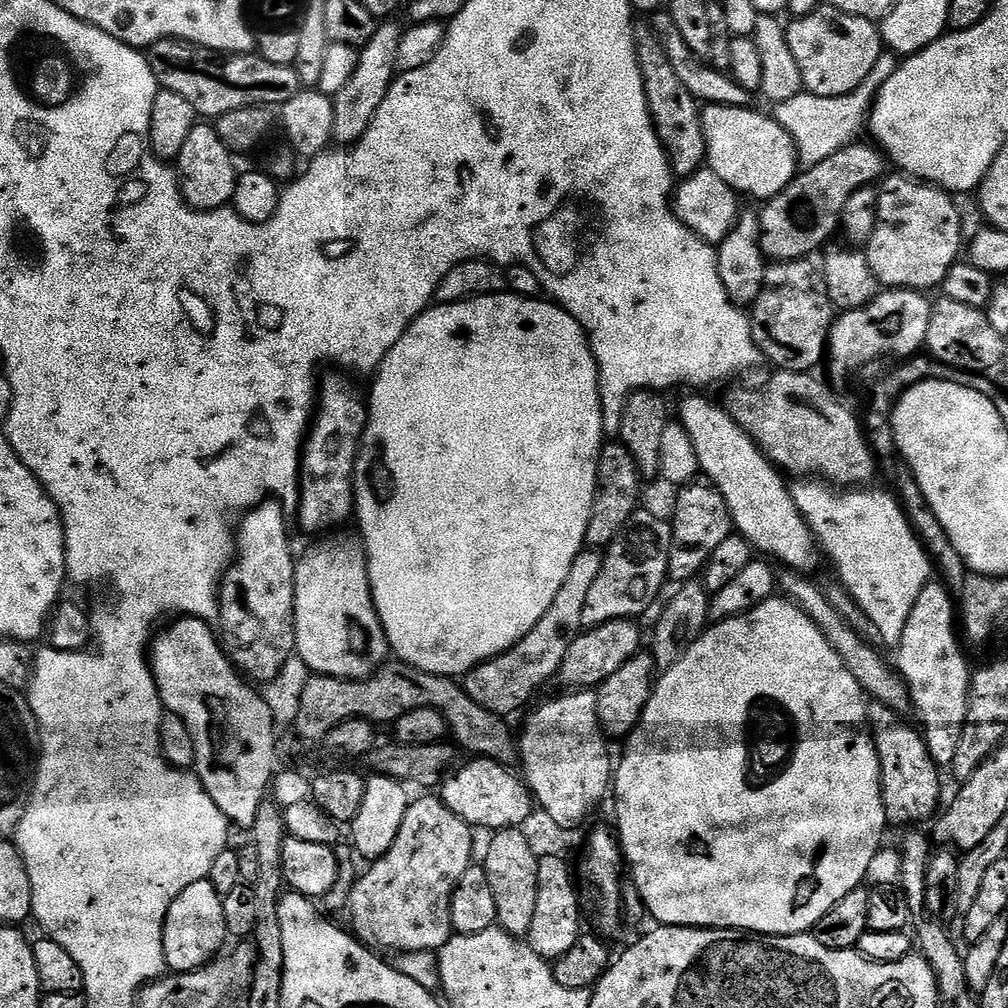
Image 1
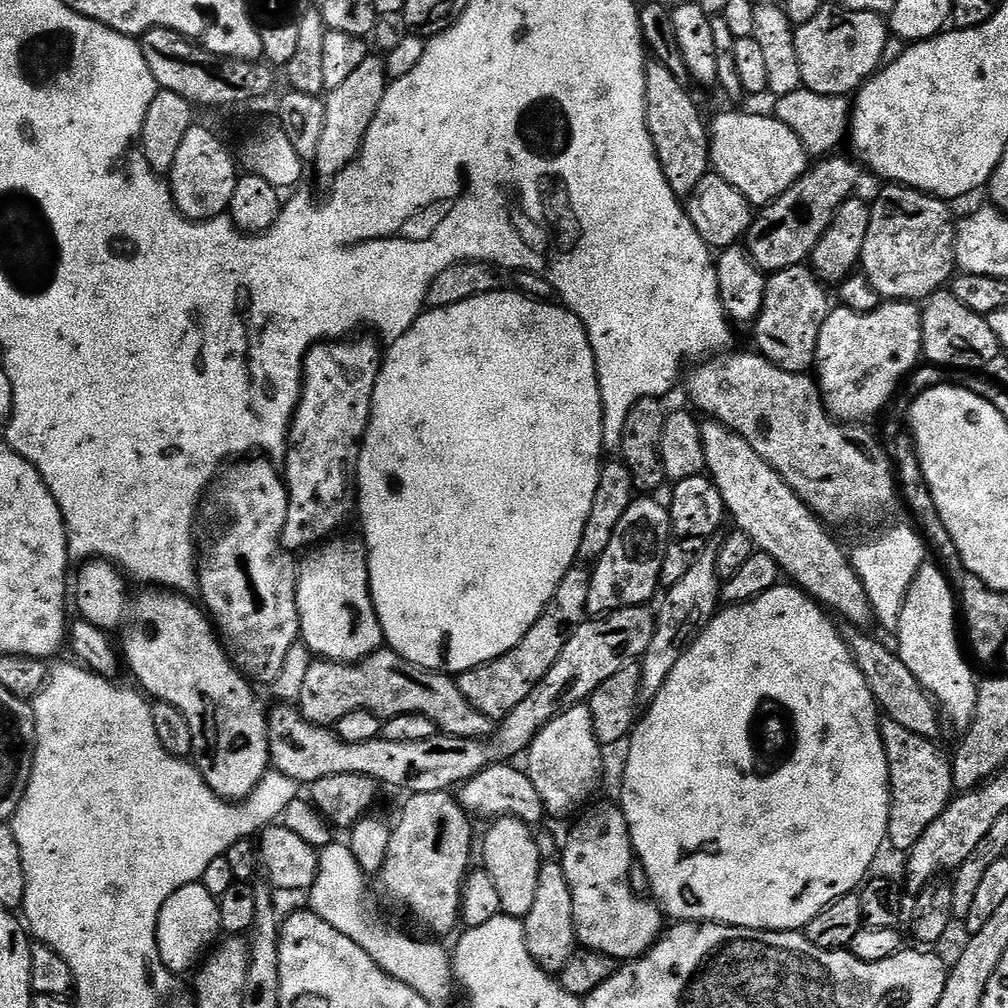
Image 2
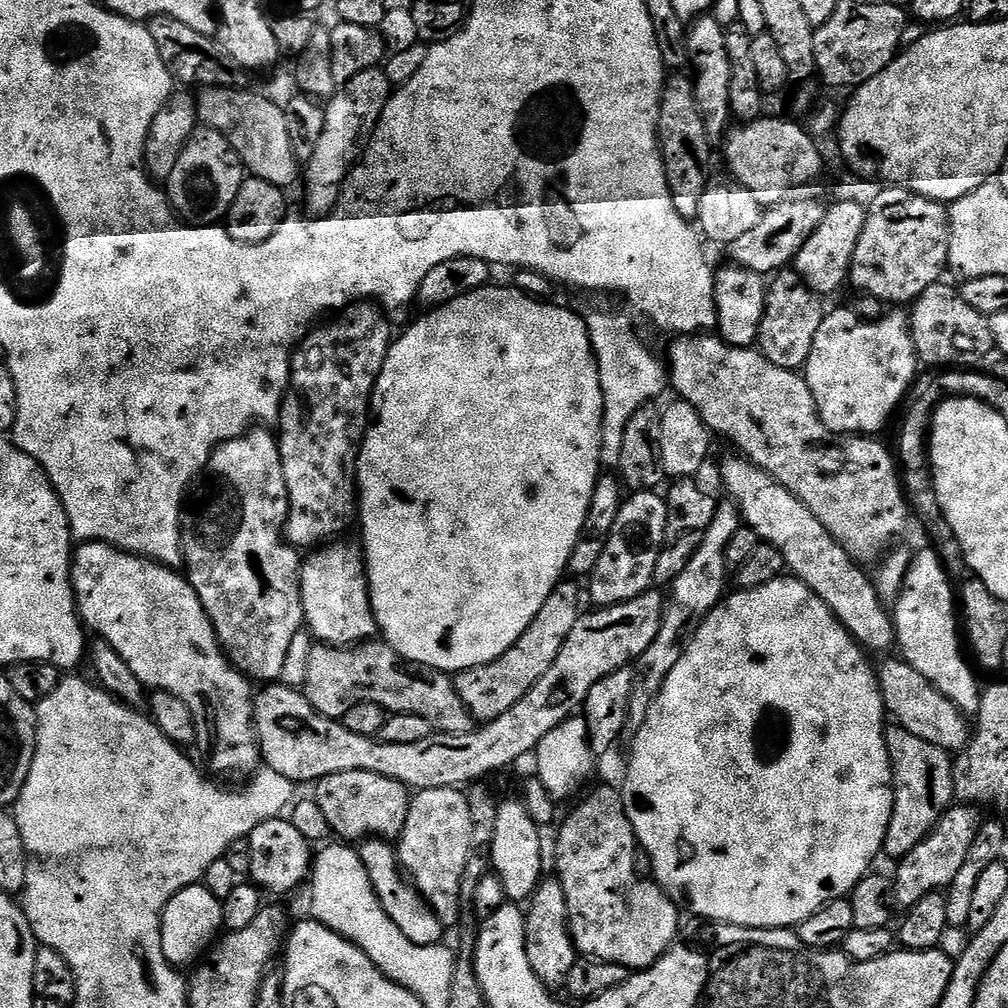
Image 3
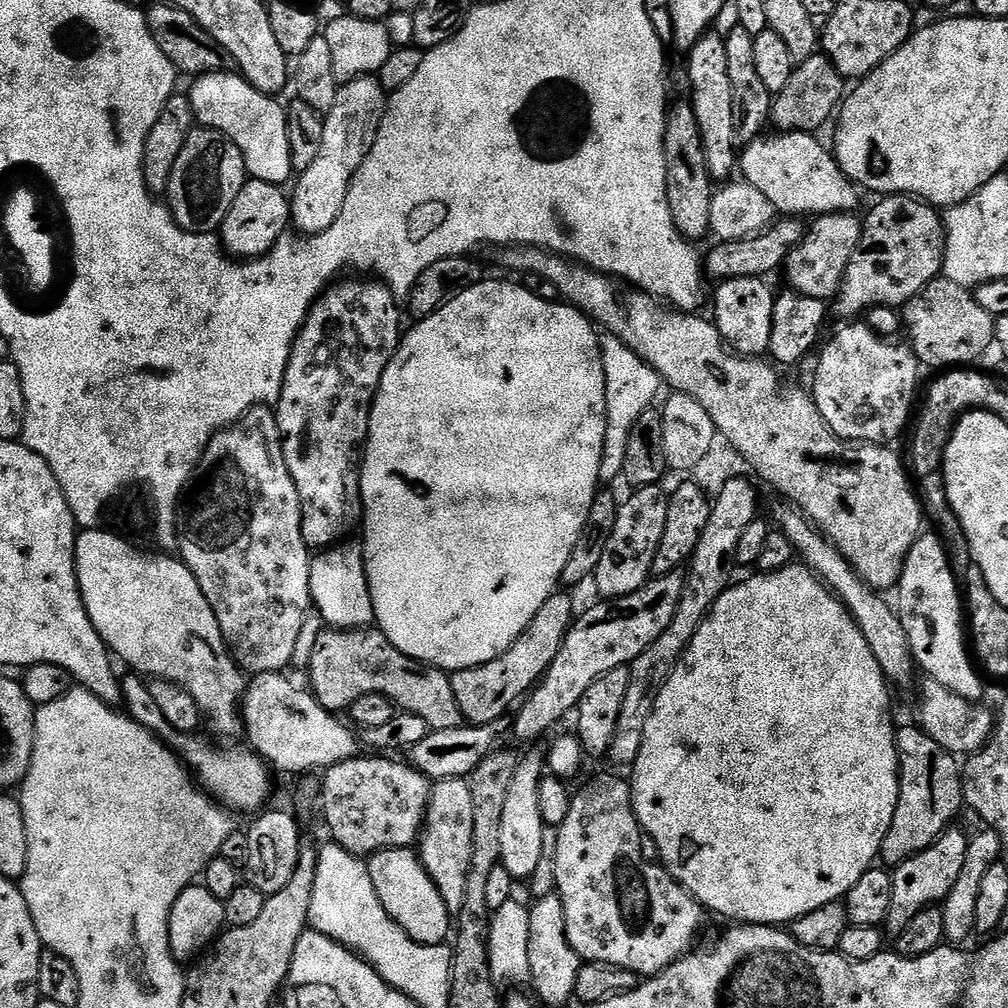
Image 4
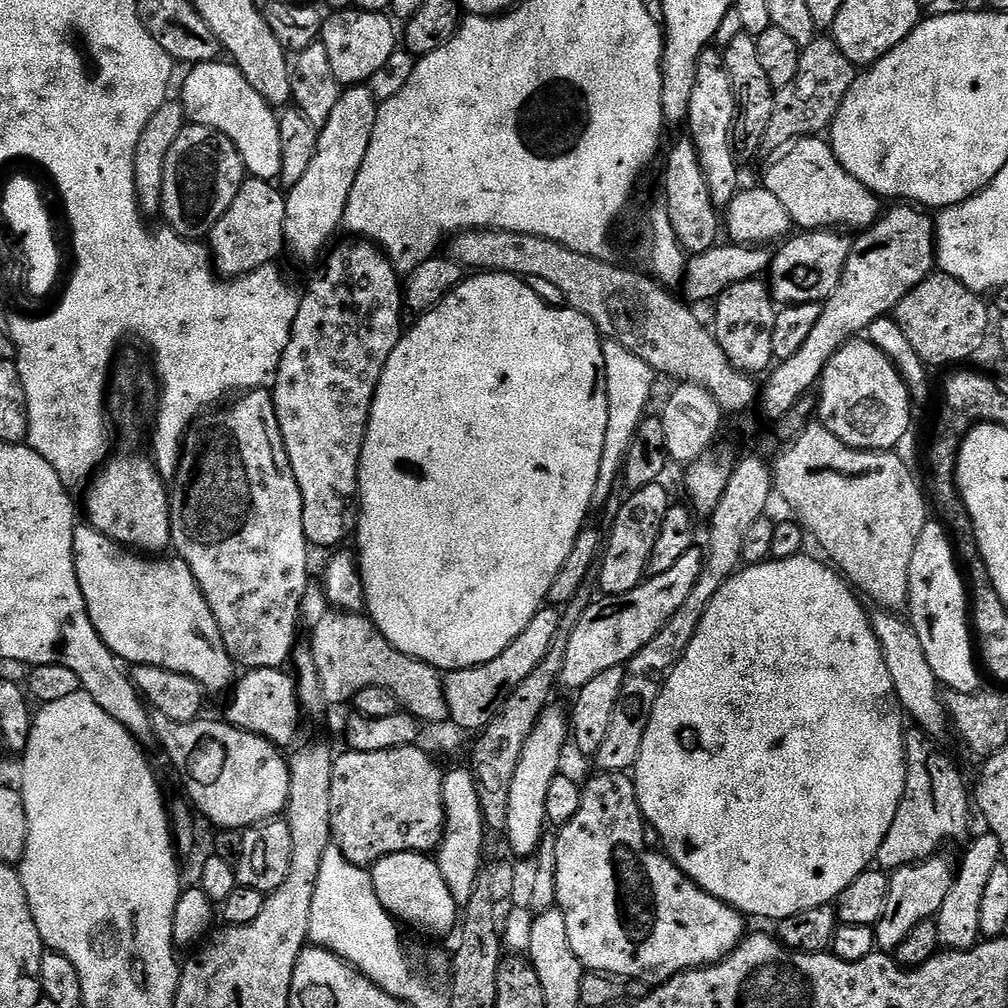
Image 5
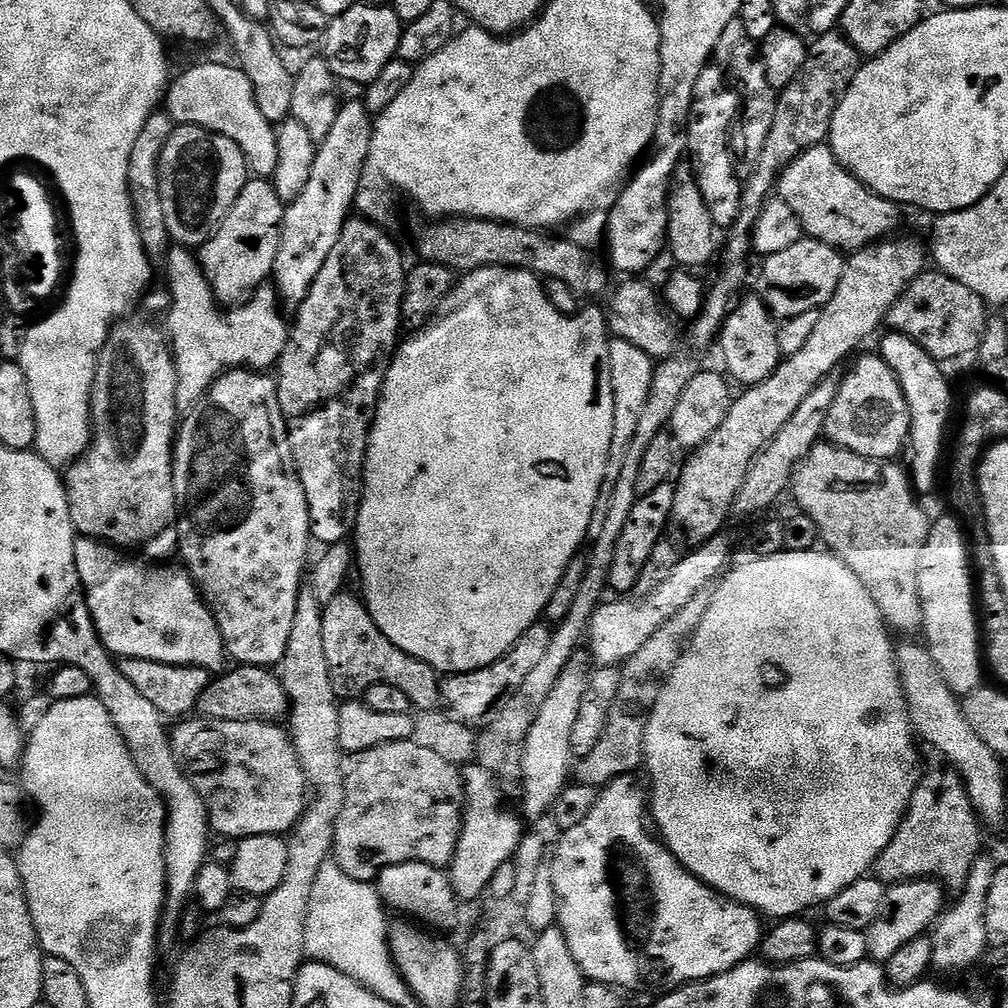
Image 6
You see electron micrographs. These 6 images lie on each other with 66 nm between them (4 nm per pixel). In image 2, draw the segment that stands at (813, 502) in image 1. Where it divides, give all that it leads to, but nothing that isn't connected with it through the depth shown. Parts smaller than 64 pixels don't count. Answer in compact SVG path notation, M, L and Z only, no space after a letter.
M888 528L850 552L852 569L866 588L866 598L870 598L872 615L888 630L895 630L900 625L900 615L910 586L926 562L926 544L921 533L912 528Z

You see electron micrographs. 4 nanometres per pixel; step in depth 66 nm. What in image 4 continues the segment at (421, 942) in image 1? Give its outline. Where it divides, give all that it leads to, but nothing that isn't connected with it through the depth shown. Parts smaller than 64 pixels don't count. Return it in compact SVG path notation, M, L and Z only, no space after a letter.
M467 779L438 780L432 784L428 812L418 841L418 855L430 874L442 902L449 912L458 914L466 898L466 870L470 870L470 854L474 838L474 806L470 806L470 786Z

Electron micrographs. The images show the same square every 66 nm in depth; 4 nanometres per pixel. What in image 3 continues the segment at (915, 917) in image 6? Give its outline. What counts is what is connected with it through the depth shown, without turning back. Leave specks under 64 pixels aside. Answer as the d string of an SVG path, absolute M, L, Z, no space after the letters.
M953 806L934 826L932 833L910 850L910 854L899 857L900 864L894 871L894 894L897 905L907 910L914 902L926 898L926 894L946 890L958 875L958 869L966 862L966 854L970 854L970 846L974 846L976 835L982 823L982 816L975 807Z

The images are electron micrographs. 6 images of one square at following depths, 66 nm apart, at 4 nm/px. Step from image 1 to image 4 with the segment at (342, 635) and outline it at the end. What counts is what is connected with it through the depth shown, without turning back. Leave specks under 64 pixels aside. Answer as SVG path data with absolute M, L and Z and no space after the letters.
M341 542L323 549L320 557L315 557L310 566L310 594L312 603L320 612L325 625L332 630L346 628L366 628L376 624L376 611L372 605L372 595L368 576L364 573L364 545Z

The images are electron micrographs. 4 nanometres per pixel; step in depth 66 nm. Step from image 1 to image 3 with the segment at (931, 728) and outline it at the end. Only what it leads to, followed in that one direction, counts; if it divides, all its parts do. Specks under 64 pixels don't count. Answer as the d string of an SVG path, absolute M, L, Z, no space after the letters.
M928 548L922 549L917 556L913 555L909 559L904 585L894 601L899 655L910 666L914 666L914 670L918 670L918 674L929 680L942 695L950 698L950 702L954 702L954 706L958 706L961 712L974 714L980 709L982 684L976 681L976 676L972 673L973 665L968 665L960 653L962 636L961 633L960 636L956 633L958 612L956 616L956 604L952 601L953 581L949 579L939 552Z

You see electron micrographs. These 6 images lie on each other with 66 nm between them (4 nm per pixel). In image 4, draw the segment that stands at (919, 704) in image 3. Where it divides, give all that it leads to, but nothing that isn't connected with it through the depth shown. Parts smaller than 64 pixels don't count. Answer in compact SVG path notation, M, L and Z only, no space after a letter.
M925 679L924 685L920 688L920 705L916 708L915 723L942 750L949 752L957 758L973 756L978 750L987 746L988 740L992 737L994 727L993 709L983 708L983 703L975 700L967 700L954 690L946 690L946 686L939 684L937 680Z

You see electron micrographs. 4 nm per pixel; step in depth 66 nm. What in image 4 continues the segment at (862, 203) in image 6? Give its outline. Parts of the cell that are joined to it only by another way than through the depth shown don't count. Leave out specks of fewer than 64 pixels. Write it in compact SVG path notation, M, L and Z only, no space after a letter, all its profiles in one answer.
M785 132L775 135L761 135L747 145L739 153L738 172L739 175L744 175L741 177L747 184L762 190L762 194L766 194L766 198L770 198L770 202L776 208L777 213L783 214L788 218L805 218L804 216L812 218L829 216L831 212L855 213L857 211L856 207L860 204L859 194L861 195L857 185L853 184L846 173L841 170L835 155L829 149L827 152L816 141L817 137L815 135L807 132Z

